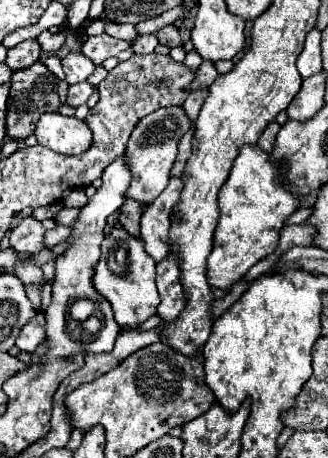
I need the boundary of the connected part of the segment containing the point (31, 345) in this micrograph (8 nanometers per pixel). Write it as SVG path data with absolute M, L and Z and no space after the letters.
M38 313L30 323L26 323L20 331L20 337L16 339L16 347L26 353L34 353L36 347L46 339L46 317L44 313Z

